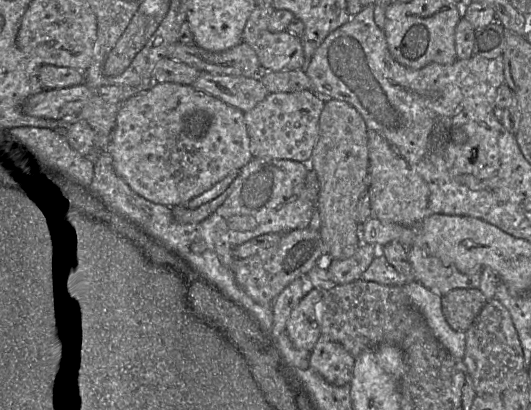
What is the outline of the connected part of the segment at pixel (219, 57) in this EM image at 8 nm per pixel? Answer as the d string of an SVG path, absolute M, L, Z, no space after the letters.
M177 42L166 57L213 75L253 78L261 73L255 51L244 42L221 52L207 51L194 43Z

